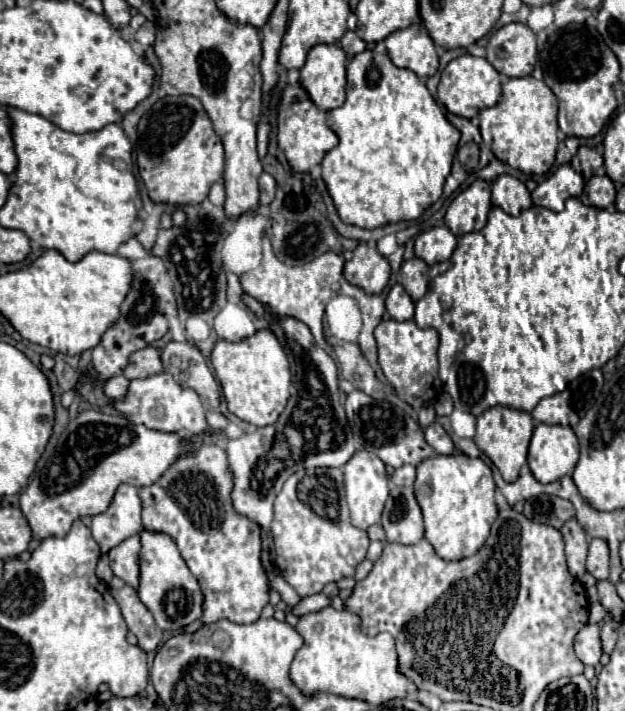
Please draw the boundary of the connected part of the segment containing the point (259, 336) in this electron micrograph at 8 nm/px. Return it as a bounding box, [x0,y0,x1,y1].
[211,328,291,426]

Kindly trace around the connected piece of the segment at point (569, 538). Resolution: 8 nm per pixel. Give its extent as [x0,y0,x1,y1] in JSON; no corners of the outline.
[561,518,589,578]

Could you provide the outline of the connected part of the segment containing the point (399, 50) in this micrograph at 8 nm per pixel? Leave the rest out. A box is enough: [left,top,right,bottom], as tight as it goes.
[385,22,439,78]

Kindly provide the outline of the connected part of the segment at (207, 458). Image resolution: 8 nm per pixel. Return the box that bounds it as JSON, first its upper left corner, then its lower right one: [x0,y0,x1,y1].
[141,444,269,624]

